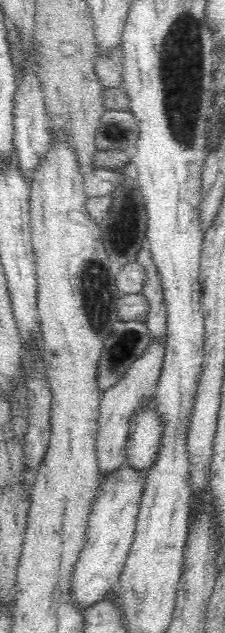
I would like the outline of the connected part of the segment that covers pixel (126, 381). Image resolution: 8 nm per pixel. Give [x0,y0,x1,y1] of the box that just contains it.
[95,341,165,484]

